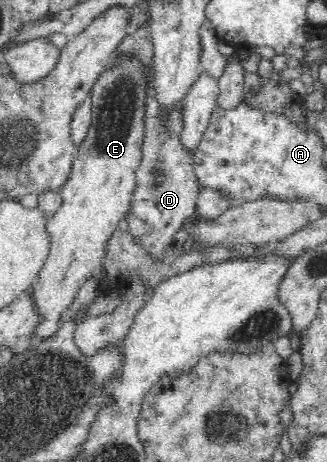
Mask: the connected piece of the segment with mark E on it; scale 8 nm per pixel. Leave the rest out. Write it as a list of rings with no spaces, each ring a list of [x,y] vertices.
[[[125,58],[123,66],[108,67],[94,84],[89,99],[92,104],[92,123],[87,137],[76,147],[72,168],[65,183],[58,190],[61,203],[46,221],[48,254],[32,283],[31,301],[36,315],[40,317],[30,331],[33,341],[40,343],[50,339],[59,331],[63,313],[73,305],[79,289],[87,278],[102,265],[104,245],[108,235],[130,209],[132,193],[136,186],[135,170],[141,159],[143,147],[143,116],[145,72],[134,59]]]

